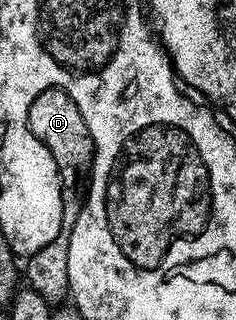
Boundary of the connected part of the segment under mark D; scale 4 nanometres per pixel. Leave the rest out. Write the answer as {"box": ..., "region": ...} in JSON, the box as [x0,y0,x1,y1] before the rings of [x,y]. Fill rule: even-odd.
{"box":[26,88,95,304],"region":[[[62,88],[41,92],[41,96],[33,100],[29,108],[29,128],[33,136],[37,136],[37,140],[41,140],[45,148],[49,148],[59,169],[59,179],[63,185],[63,215],[61,232],[57,232],[57,240],[45,244],[41,252],[32,254],[26,259],[26,285],[39,293],[46,302],[59,304],[69,294],[69,240],[77,224],[77,216],[83,207],[85,187],[88,185],[91,172],[91,160],[95,157],[95,145],[89,136],[89,124],[85,124],[85,116],[81,116],[81,108],[77,108],[77,104]]]}

